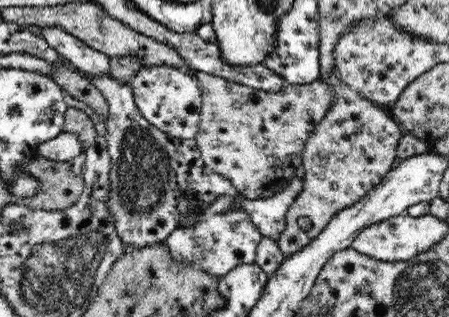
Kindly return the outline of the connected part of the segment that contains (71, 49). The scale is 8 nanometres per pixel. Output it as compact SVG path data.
M46 29L42 33L47 45L83 76L101 78L111 75L112 63L105 52L94 50L63 30Z

